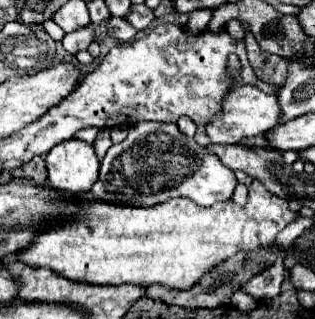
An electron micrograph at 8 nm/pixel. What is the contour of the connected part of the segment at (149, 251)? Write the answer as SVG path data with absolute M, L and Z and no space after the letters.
M259 180L251 182L243 208L233 200L205 208L189 198L171 198L147 208L79 200L77 208L79 214L73 222L43 230L17 258L37 268L49 266L75 282L165 284L185 290L199 282L213 266L227 260L227 256L271 244L275 236L297 218L297 214L289 210L287 200L271 194Z

